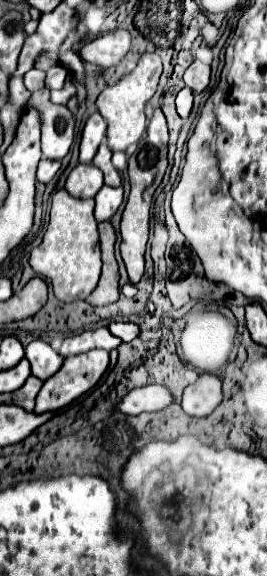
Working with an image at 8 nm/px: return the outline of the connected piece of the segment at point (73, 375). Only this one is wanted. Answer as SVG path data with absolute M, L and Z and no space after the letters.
M87 351L83 355L71 355L63 361L61 369L49 377L39 395L35 411L57 411L93 389L109 365L107 351Z

